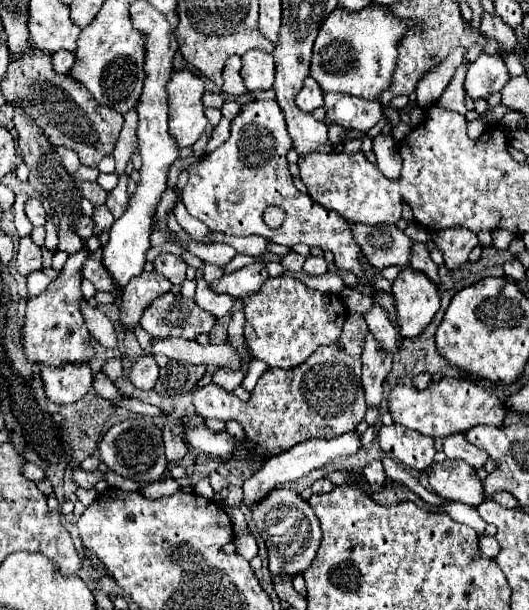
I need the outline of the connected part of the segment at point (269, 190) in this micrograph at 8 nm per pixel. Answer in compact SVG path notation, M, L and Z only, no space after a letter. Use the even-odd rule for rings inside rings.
M251 101L243 105L241 113L231 121L231 137L187 169L189 181L181 191L183 205L211 231L221 231L235 237L255 233L287 247L297 243L305 243L309 247L317 245L323 251L333 251L339 267L359 275L361 265L357 257L361 249L351 235L349 223L343 221L339 213L327 211L309 195L297 191L285 159L289 149L291 137L277 101ZM267 207L279 207L285 211L287 219L281 227L269 229L265 225L263 213Z

